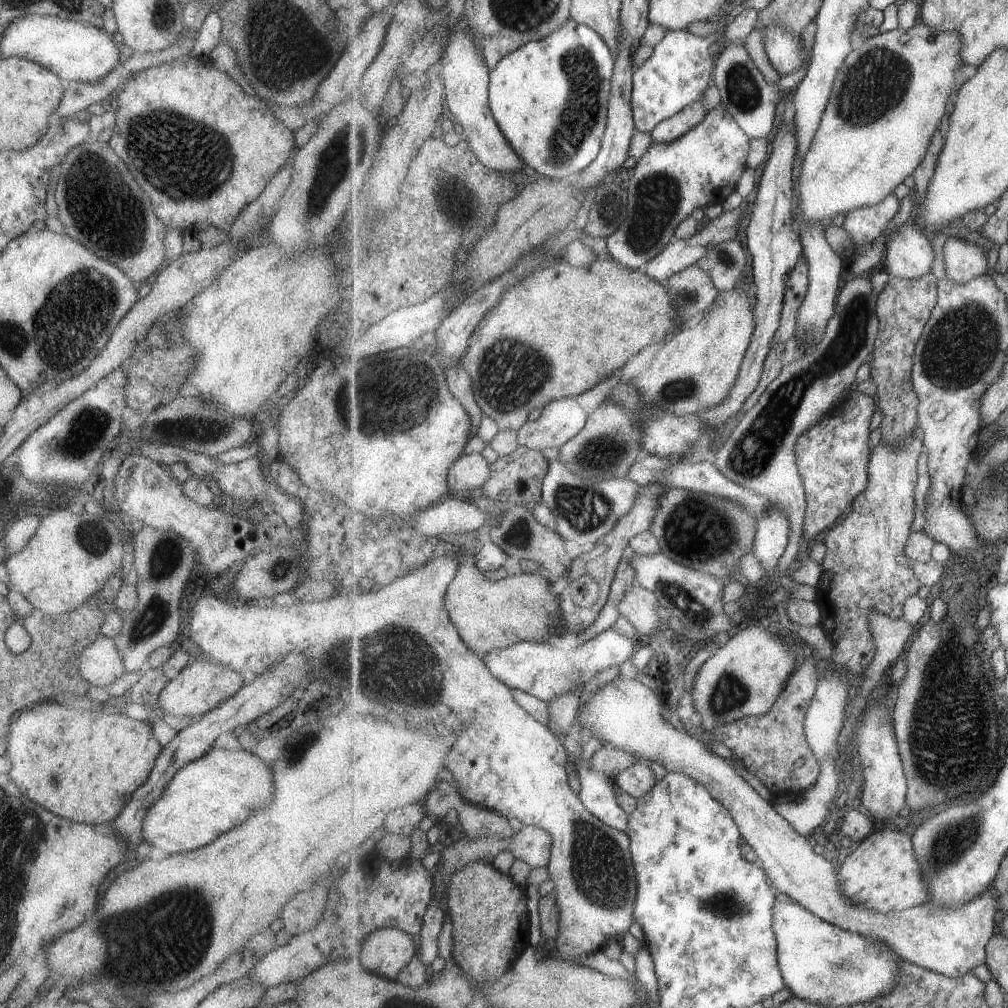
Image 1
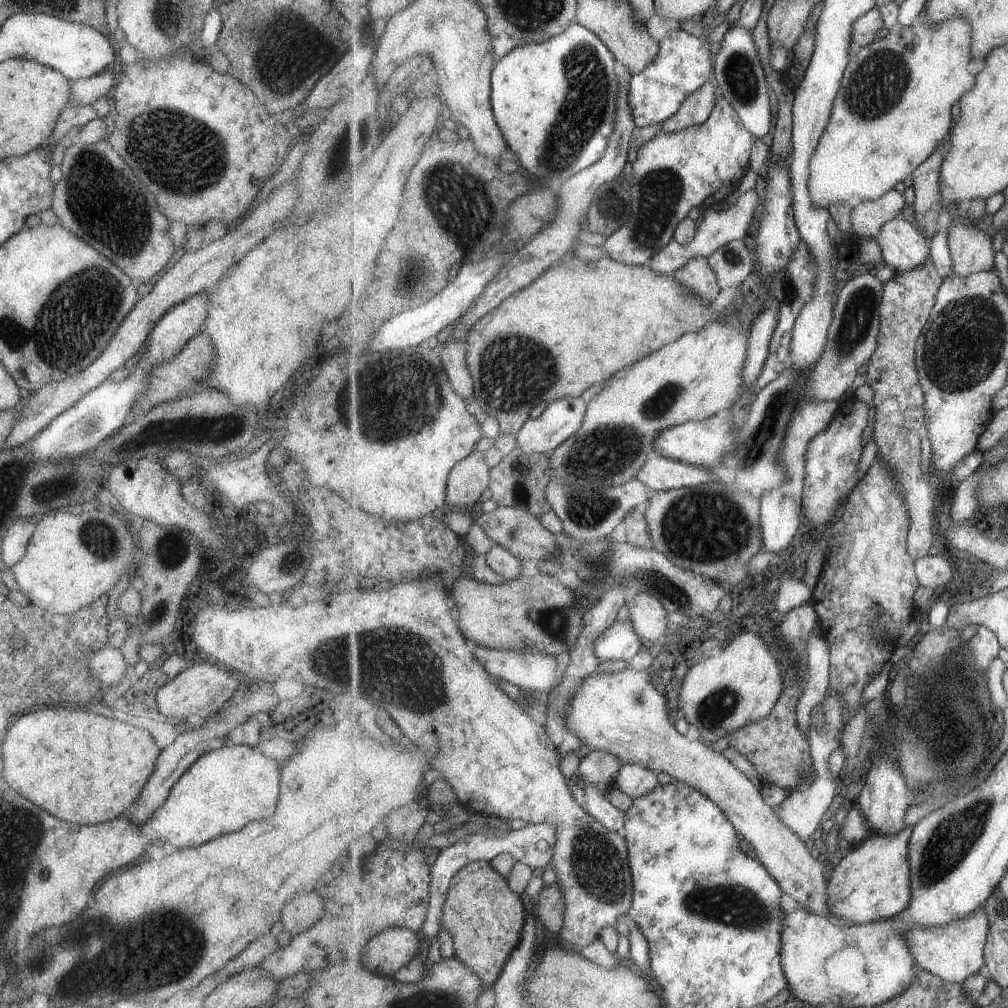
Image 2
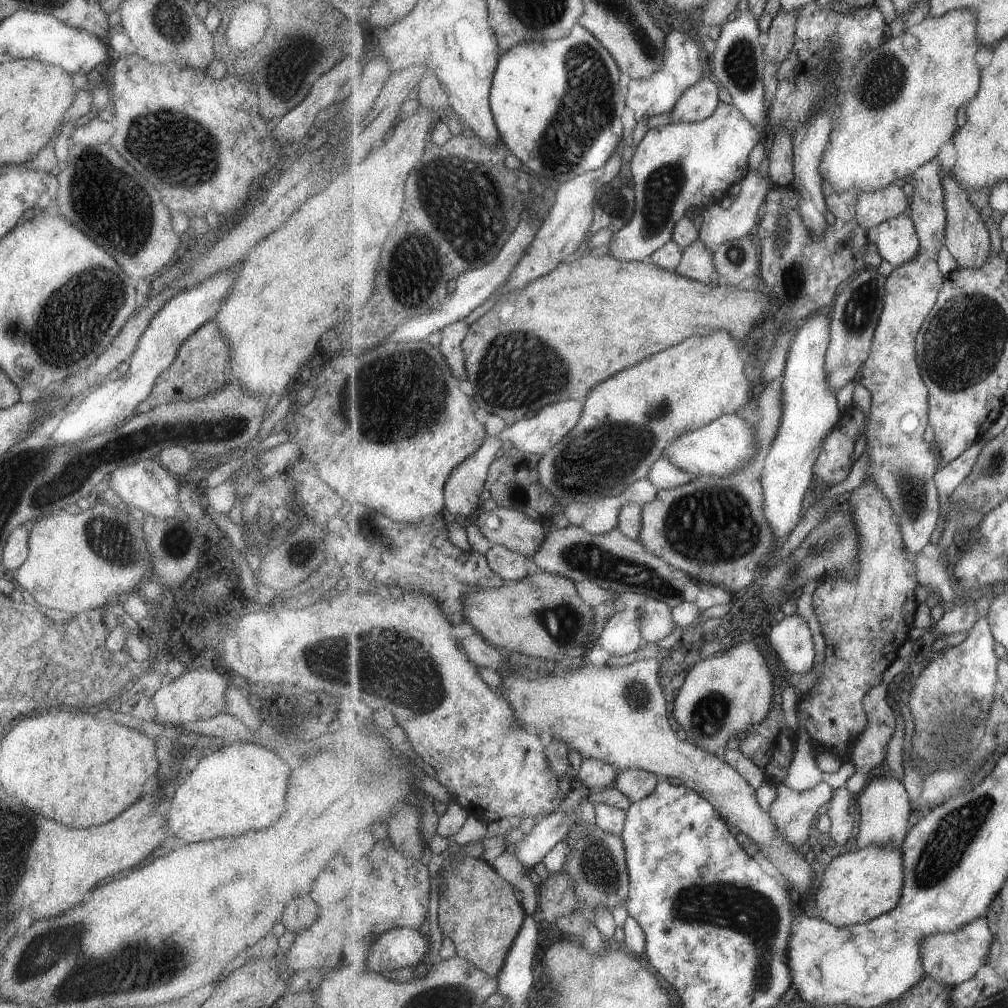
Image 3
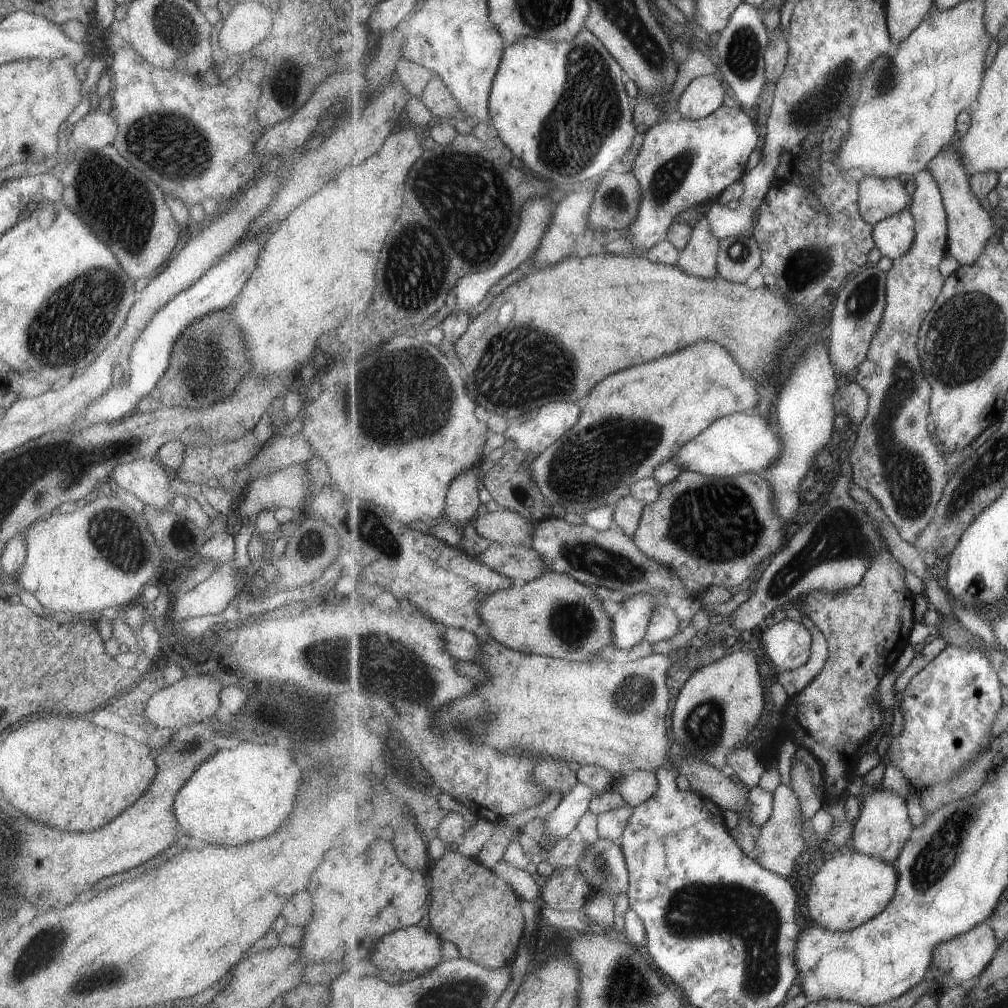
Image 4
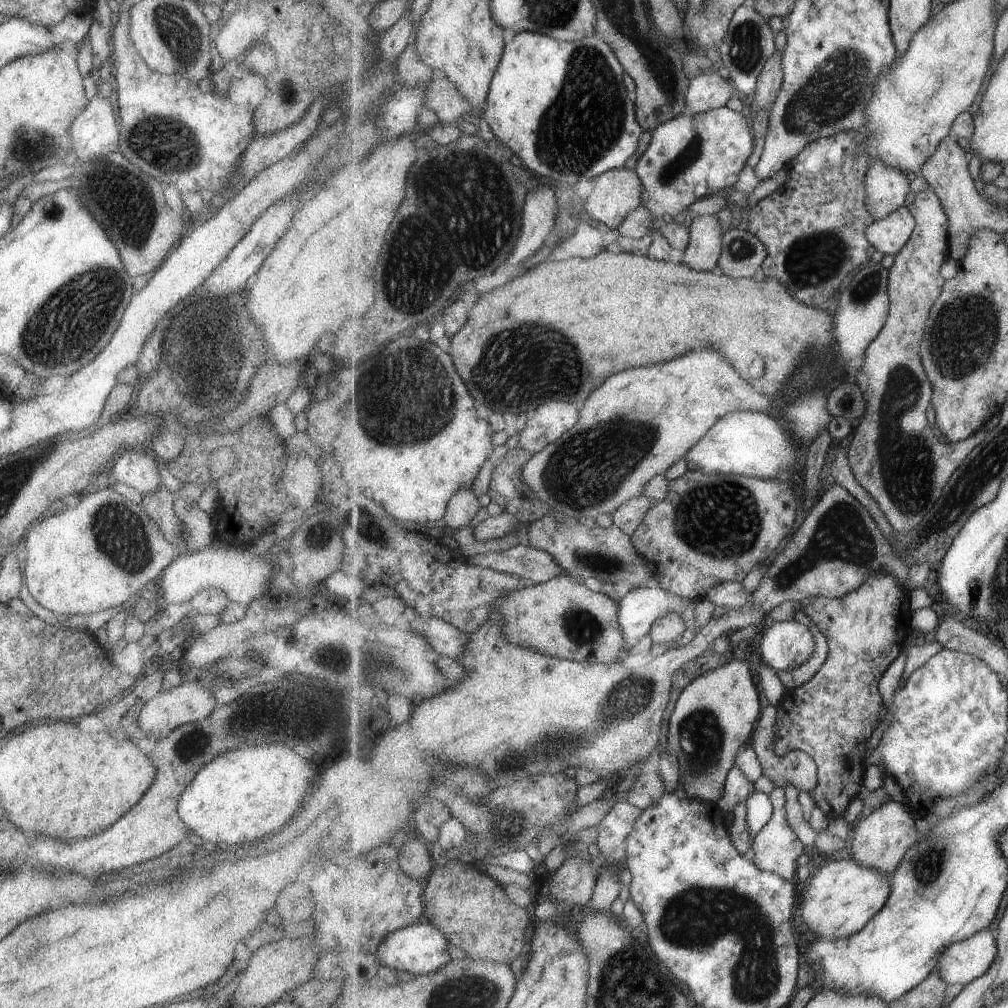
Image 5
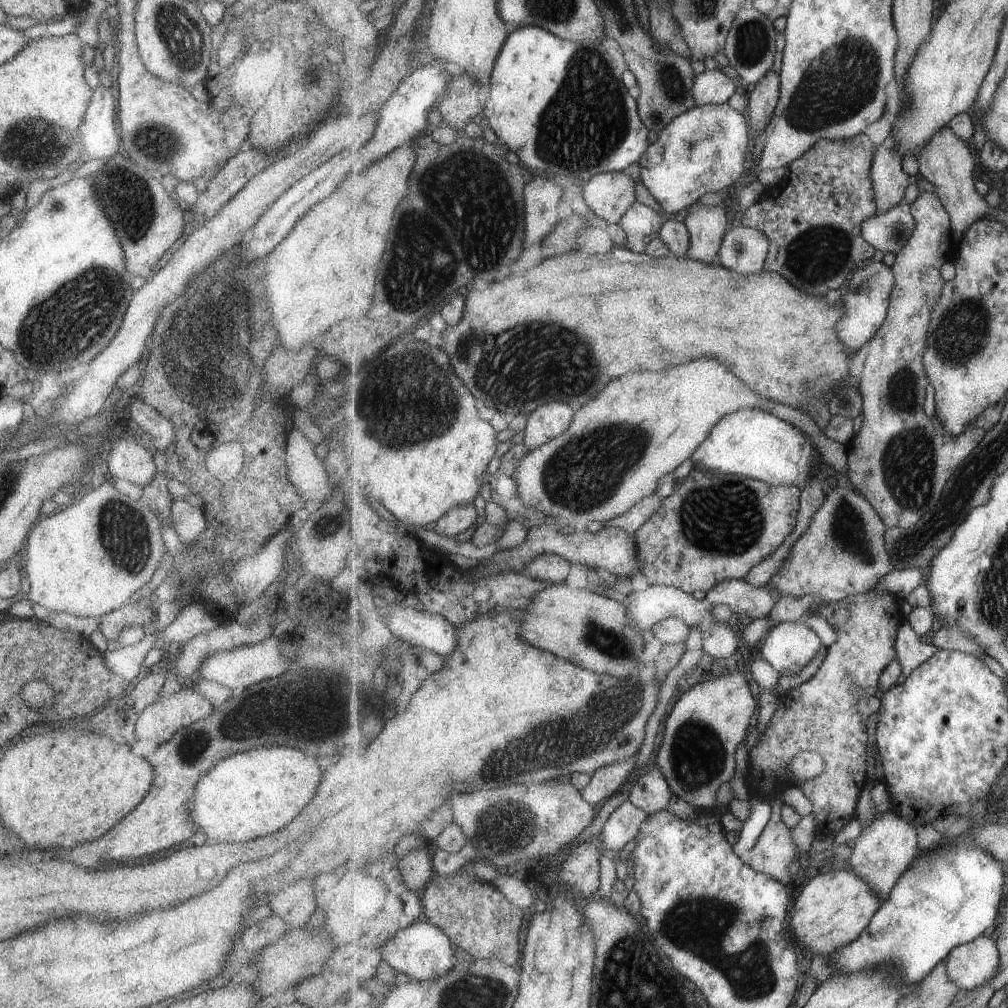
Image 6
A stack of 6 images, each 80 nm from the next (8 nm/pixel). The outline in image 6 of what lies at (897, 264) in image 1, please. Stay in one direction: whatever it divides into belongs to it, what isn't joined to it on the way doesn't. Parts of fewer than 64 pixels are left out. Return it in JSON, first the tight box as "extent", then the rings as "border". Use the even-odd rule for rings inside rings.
{"extent":[862,202,915,253],"border":[[[901,202],[887,212],[878,212],[865,219],[862,224],[865,240],[884,253],[901,252],[915,230],[915,218],[911,211],[911,204]]]}

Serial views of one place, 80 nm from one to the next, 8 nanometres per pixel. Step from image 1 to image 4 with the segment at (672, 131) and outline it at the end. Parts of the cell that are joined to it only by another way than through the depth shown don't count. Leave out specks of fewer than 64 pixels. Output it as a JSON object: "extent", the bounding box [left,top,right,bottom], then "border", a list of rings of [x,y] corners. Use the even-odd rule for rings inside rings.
{"extent":[677,74,730,119],"border":[[[719,74],[695,78],[677,102],[677,117],[700,119],[713,114],[725,104],[725,94],[730,91]]]}

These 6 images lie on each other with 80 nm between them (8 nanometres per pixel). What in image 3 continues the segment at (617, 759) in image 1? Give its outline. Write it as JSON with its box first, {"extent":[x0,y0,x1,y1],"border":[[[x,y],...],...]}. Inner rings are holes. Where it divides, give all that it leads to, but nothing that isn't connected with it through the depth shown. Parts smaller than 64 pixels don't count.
{"extent":[576,758,619,791],"border":[[[585,758],[576,771],[576,780],[577,783],[587,785],[596,791],[614,786],[618,775],[619,770],[611,763],[593,758]]]}

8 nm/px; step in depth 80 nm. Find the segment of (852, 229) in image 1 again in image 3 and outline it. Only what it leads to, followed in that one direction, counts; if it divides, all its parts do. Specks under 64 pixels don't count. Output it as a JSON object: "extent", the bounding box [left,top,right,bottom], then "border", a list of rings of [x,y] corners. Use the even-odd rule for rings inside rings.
{"extent":[856,183,909,233],"border":[[[894,183],[875,192],[861,192],[856,220],[872,233],[881,223],[903,214],[909,205],[907,193]]]}

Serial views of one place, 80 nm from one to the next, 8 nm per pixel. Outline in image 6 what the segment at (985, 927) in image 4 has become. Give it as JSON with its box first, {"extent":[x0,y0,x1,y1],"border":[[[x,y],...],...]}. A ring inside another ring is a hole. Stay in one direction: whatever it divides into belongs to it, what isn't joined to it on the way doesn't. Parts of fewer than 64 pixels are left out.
{"extent":[947,934,1000,991],"border":[[[987,934],[954,948],[948,955],[947,970],[962,991],[974,991],[987,984],[1000,967],[1000,948]]]}

